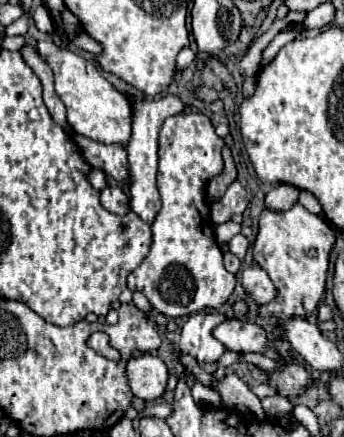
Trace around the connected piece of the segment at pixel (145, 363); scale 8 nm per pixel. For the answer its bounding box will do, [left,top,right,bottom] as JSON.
[126,353,170,403]

